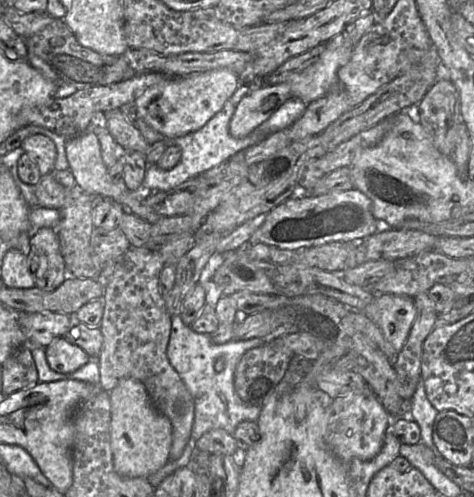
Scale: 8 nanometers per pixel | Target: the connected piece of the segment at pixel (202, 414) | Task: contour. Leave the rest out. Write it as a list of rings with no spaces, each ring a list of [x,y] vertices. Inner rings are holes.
[[[171,316],[171,332],[166,354],[194,400],[192,441],[215,429],[223,429],[232,435],[242,421],[257,421],[261,407],[247,404],[240,399],[234,388],[234,375],[245,352],[262,346],[270,340],[271,336],[265,336],[248,340],[232,339],[224,344],[215,344],[209,335],[193,331],[180,316]],[[219,358],[224,359],[225,367],[223,371],[216,372],[214,363]]]

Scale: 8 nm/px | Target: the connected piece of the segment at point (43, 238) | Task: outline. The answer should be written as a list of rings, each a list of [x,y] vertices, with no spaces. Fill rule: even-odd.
[[[43,227],[34,231],[31,228],[28,234],[21,235],[18,247],[13,248],[26,254],[30,271],[34,273],[37,269],[45,273],[43,290],[55,290],[66,279],[59,239],[53,228]]]

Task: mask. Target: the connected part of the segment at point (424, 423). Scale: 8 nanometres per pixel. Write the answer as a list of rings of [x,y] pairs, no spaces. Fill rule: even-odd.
[[[421,378],[412,398],[407,402],[407,416],[419,425],[421,430],[420,442],[435,452],[438,452],[438,450],[433,442],[432,426],[437,414],[438,411],[433,407],[427,397],[425,386]]]

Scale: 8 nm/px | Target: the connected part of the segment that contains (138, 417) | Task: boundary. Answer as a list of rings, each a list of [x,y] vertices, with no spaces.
[[[134,378],[122,379],[109,392],[111,404],[110,437],[115,471],[128,478],[144,477],[158,471],[169,461],[172,426],[151,402],[144,384]]]

